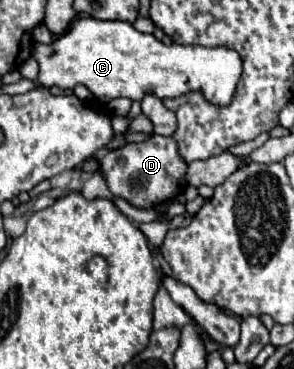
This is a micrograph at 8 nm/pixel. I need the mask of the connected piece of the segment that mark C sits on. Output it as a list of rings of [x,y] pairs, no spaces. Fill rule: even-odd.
[[[88,16],[76,18],[68,30],[52,40],[52,44],[34,44],[32,50],[34,60],[40,66],[38,82],[44,88],[74,88],[76,84],[84,84],[98,100],[110,102],[114,98],[130,98],[142,100],[146,94],[154,94],[158,98],[176,98],[192,90],[202,90],[206,100],[212,104],[228,104],[232,100],[234,88],[242,74],[242,60],[230,48],[204,48],[204,46],[180,46],[180,44],[162,44],[152,34],[138,32],[130,22],[104,22]]]

